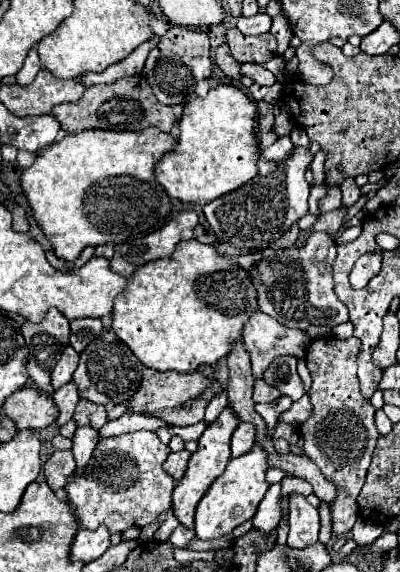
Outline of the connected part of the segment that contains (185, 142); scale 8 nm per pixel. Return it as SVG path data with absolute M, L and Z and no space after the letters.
M219 84L209 90L205 98L191 98L183 104L183 114L179 118L179 138L171 152L167 152L159 164L155 166L155 178L171 198L181 202L197 202L207 204L231 190L243 186L257 174L257 160L259 160L259 146L255 140L255 118L257 106L253 100L247 98L245 92L231 84Z

